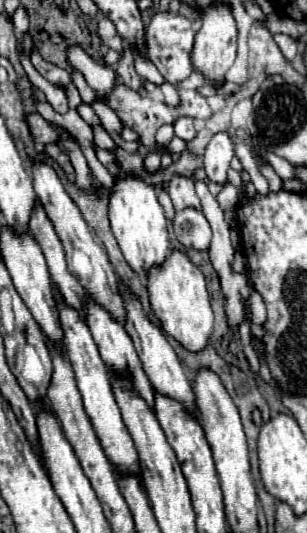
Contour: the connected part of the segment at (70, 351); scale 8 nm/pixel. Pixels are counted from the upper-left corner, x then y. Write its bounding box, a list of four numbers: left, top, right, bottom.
[55,291,141,477]

